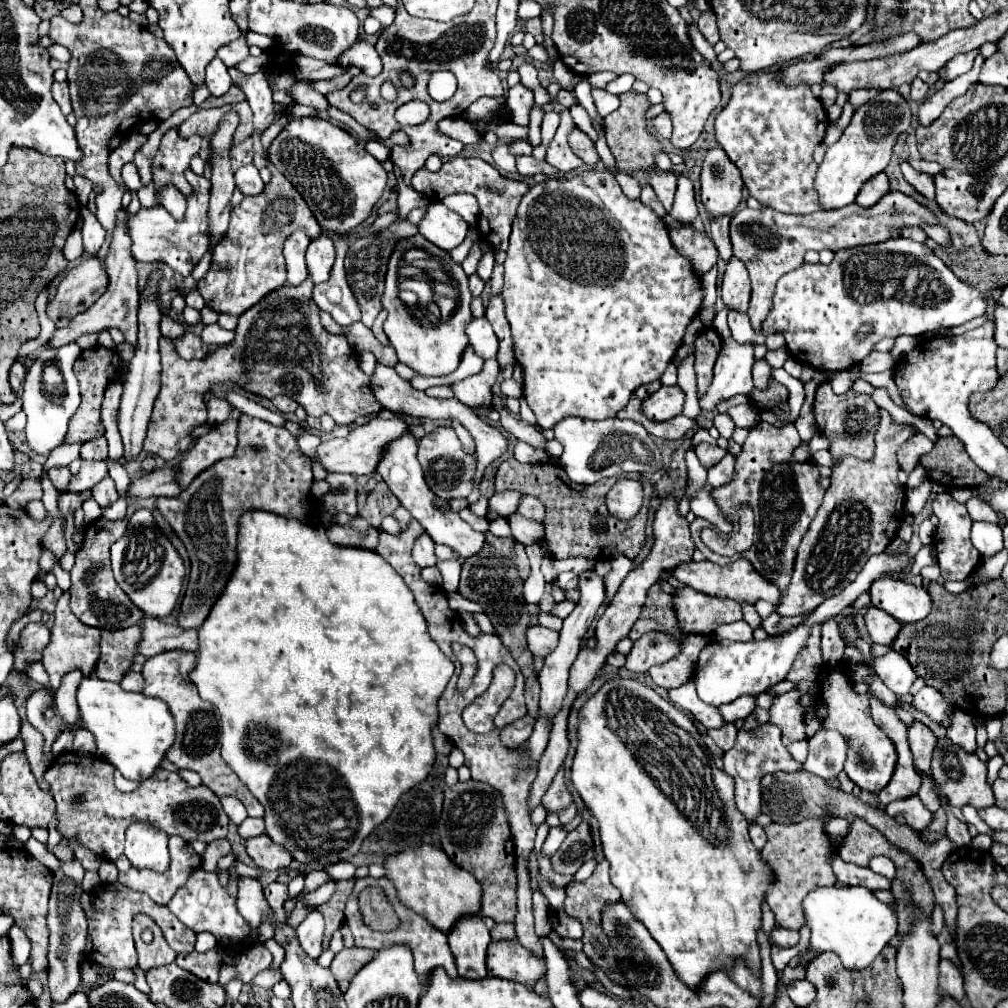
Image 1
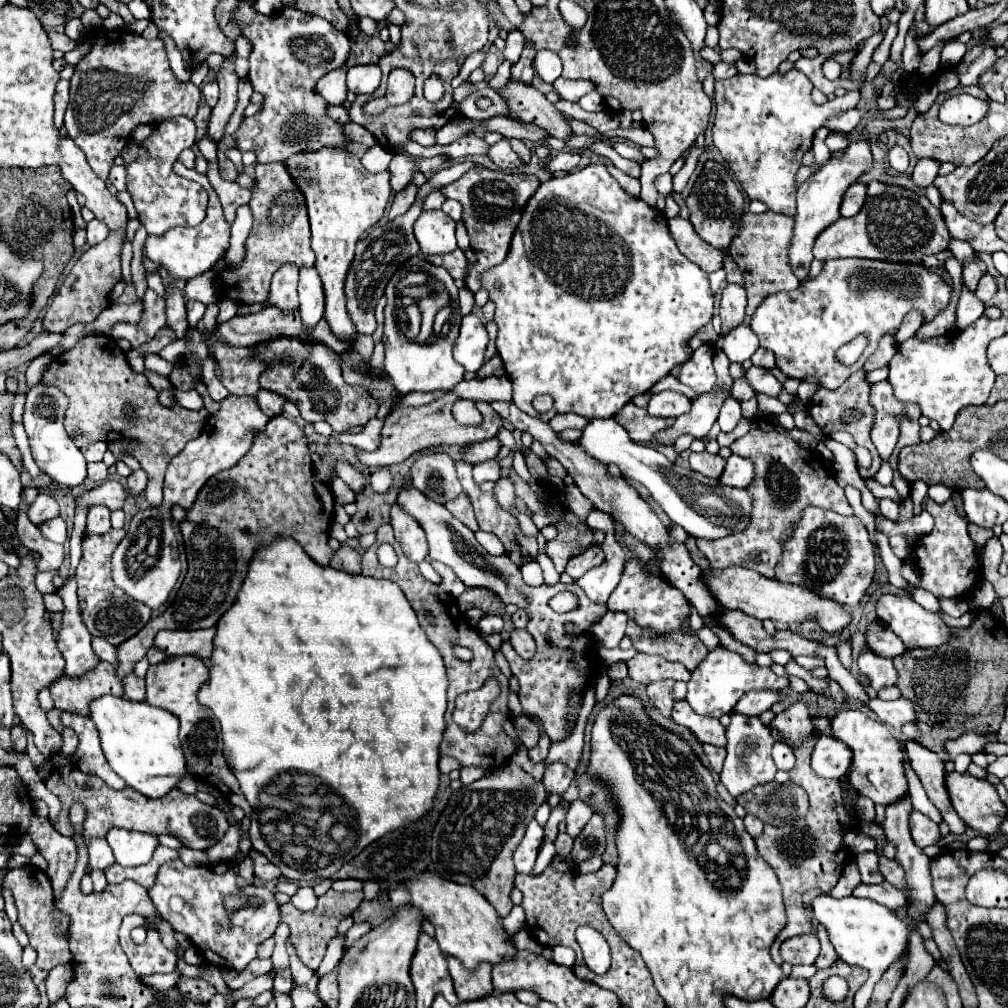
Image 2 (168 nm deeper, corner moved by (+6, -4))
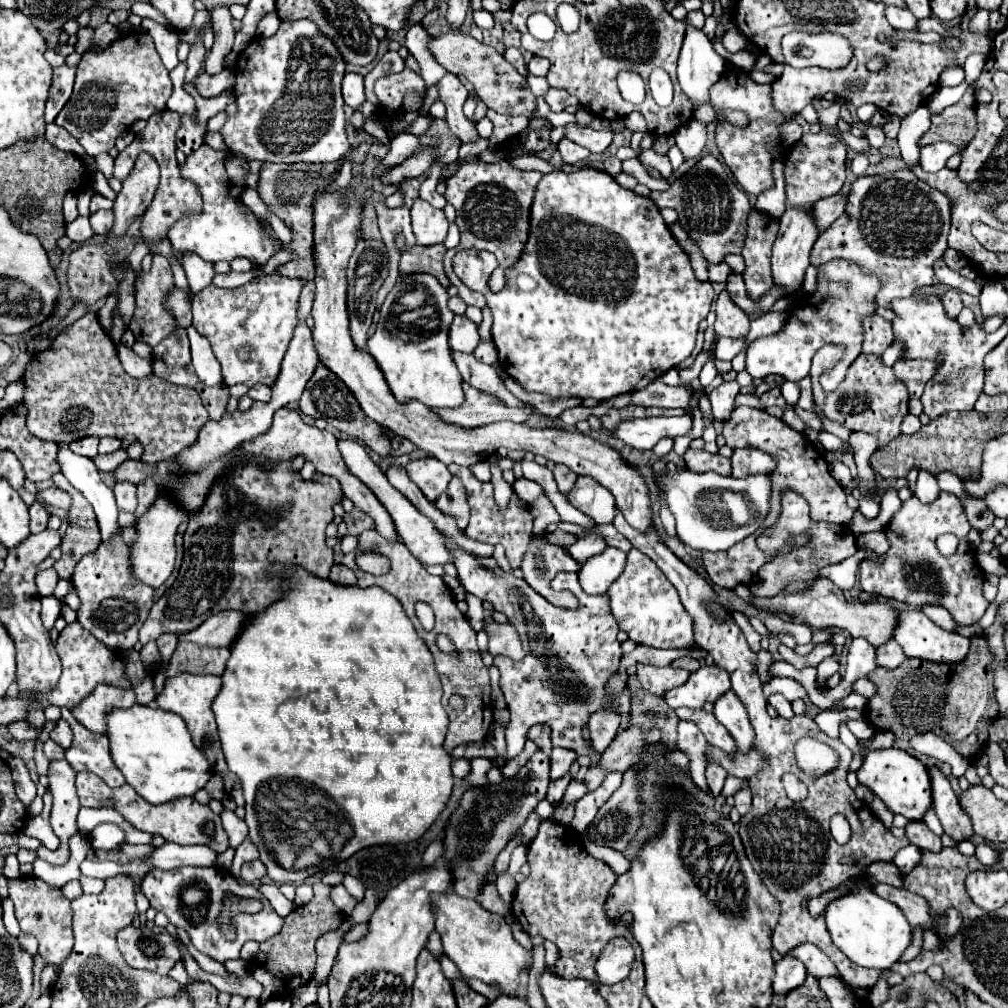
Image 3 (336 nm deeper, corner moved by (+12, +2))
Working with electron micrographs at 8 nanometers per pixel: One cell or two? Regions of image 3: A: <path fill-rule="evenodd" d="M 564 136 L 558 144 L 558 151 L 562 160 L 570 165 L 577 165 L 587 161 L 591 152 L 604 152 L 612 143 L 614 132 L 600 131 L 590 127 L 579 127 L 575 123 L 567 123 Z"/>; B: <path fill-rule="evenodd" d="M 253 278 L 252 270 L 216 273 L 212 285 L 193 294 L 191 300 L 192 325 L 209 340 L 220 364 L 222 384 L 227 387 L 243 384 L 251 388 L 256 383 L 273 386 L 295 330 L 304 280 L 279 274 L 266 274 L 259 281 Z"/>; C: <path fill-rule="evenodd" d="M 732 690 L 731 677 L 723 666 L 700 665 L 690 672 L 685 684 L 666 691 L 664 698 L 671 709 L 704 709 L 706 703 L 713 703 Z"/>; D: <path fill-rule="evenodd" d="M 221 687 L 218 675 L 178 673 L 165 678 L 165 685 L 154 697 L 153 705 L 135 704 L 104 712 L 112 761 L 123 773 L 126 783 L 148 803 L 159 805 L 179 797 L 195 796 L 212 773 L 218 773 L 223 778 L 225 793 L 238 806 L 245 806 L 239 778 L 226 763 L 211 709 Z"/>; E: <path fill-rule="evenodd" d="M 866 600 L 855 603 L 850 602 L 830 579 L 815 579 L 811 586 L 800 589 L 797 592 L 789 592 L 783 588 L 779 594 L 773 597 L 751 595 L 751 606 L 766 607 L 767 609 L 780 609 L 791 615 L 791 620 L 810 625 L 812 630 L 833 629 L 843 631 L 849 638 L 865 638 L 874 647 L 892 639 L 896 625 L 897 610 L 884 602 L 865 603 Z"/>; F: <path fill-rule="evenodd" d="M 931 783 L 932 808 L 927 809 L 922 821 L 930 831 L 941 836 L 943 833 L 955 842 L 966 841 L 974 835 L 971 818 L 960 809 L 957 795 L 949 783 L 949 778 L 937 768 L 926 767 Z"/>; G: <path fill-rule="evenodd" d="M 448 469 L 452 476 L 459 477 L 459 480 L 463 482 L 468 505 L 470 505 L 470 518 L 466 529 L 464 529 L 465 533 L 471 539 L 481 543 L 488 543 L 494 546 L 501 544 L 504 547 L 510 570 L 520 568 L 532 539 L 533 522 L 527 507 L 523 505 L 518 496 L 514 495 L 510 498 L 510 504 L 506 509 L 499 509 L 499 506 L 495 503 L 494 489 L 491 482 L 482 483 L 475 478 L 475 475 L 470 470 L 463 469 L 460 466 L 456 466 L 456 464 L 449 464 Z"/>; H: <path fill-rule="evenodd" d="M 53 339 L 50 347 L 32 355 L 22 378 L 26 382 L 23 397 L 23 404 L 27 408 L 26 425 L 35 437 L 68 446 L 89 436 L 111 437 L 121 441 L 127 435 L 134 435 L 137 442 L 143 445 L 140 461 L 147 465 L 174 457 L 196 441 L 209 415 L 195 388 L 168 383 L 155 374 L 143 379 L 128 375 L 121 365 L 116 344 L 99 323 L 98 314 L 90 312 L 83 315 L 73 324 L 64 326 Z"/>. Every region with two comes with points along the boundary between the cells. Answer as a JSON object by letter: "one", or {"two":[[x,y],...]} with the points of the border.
{"A":{"two":[[564,136],[586,146],[592,151]]},"B":{"two":[[252,281],[232,288],[221,288],[212,284]]},"C":"one","D":{"two":[[153,705],[172,710],[180,716],[194,746],[204,756],[213,772]]},"E":"one","F":{"two":[[932,807],[938,820],[944,832]]},"G":"one","H":"one"}

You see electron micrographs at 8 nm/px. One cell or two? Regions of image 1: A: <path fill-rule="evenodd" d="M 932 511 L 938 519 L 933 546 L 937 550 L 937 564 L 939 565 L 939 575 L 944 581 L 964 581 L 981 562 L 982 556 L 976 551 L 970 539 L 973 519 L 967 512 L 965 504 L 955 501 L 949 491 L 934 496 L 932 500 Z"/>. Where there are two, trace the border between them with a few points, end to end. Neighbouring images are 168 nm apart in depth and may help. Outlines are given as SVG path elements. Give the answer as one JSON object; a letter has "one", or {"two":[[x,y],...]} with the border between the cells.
{"A":"one"}

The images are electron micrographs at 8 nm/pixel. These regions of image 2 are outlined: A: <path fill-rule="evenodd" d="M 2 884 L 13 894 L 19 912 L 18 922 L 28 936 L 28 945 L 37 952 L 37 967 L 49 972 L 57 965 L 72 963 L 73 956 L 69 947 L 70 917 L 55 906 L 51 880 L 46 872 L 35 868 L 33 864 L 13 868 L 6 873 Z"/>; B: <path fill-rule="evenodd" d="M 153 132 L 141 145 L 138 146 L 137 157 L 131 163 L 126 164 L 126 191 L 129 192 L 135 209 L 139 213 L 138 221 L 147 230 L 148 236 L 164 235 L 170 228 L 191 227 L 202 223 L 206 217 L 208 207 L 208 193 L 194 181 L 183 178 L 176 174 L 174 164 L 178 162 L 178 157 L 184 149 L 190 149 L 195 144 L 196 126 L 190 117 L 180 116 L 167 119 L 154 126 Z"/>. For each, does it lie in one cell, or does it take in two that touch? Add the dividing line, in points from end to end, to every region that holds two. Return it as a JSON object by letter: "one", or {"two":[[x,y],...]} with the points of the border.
{"A":"one","B":"one"}

